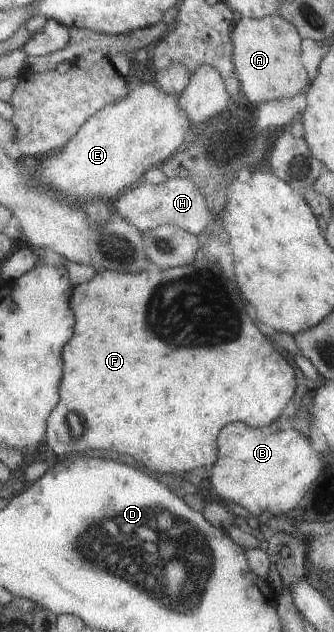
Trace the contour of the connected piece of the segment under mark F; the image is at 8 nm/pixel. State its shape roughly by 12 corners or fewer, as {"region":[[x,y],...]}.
{"region":[[197,261],[75,287],[46,443],[182,475],[295,369]]}

